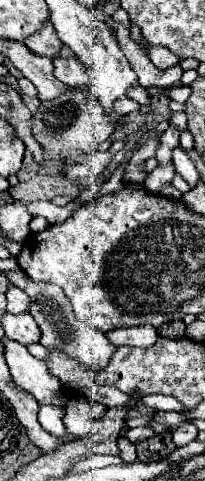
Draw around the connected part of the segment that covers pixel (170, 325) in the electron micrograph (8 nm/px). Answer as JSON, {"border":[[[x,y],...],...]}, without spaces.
{"border":[[[167,322],[167,324],[159,326],[157,332],[159,332],[161,336],[167,336],[167,338],[181,338],[181,336],[185,334],[183,322]]]}

